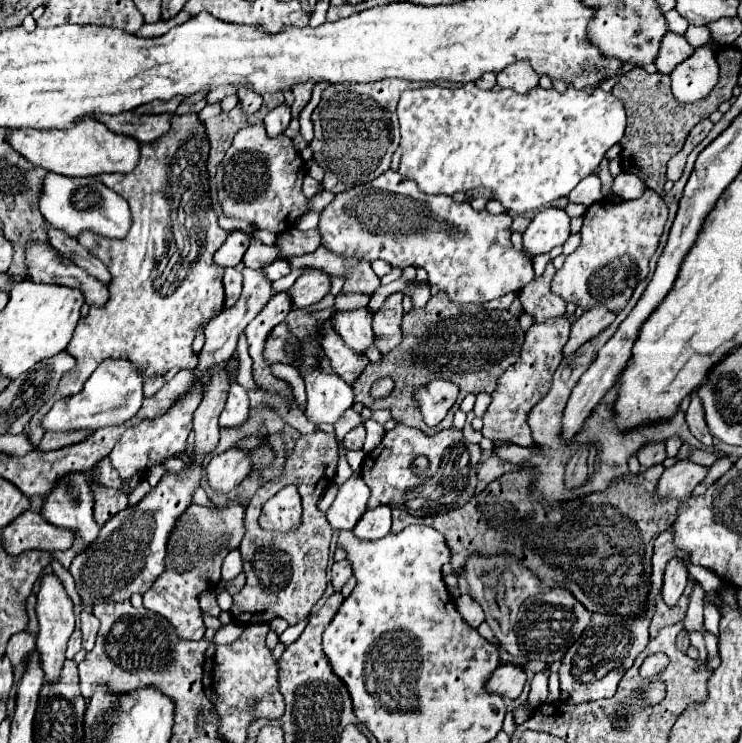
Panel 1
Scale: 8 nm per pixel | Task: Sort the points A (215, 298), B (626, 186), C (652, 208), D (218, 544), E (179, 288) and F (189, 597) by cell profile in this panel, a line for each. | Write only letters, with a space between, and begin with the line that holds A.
A E
B
C
D F

